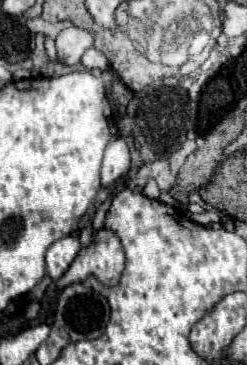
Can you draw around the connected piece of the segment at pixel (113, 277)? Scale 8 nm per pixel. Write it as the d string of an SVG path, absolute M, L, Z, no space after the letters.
M100 230L94 244L80 250L68 272L56 282L58 292L74 282L84 282L88 276L98 278L106 286L118 284L124 272L124 250L118 236L110 230Z

